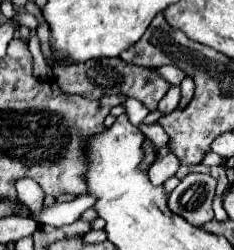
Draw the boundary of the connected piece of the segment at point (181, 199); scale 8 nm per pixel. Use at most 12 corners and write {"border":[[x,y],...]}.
{"border":[[187,174],[169,208],[193,226],[213,220],[217,180]]}

